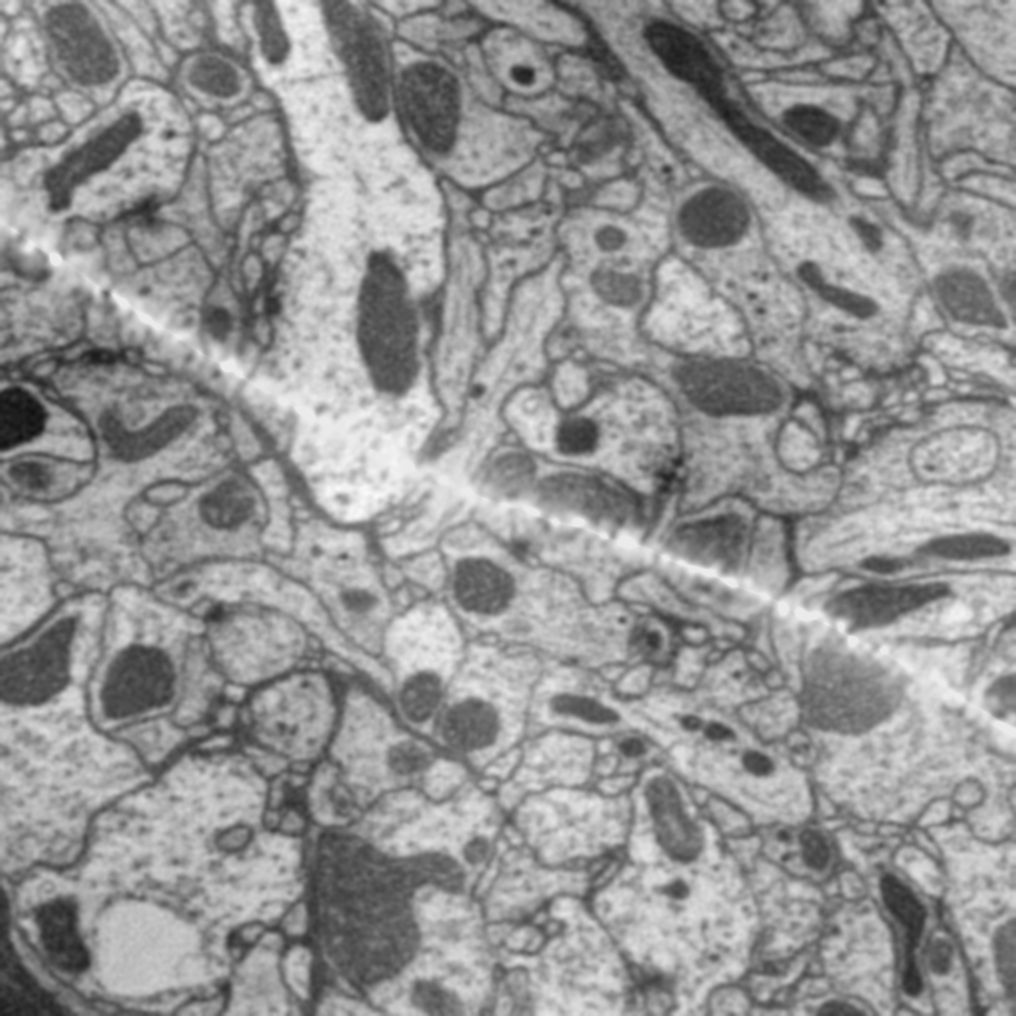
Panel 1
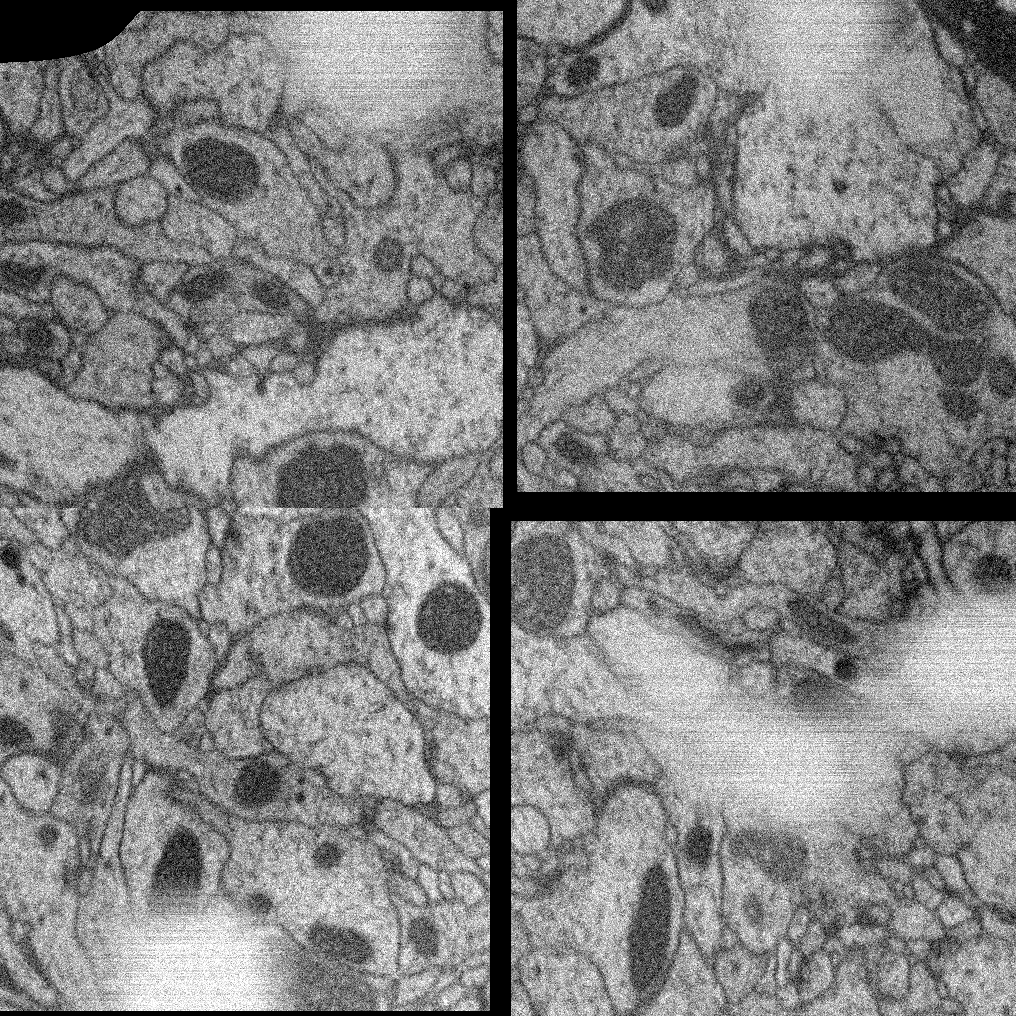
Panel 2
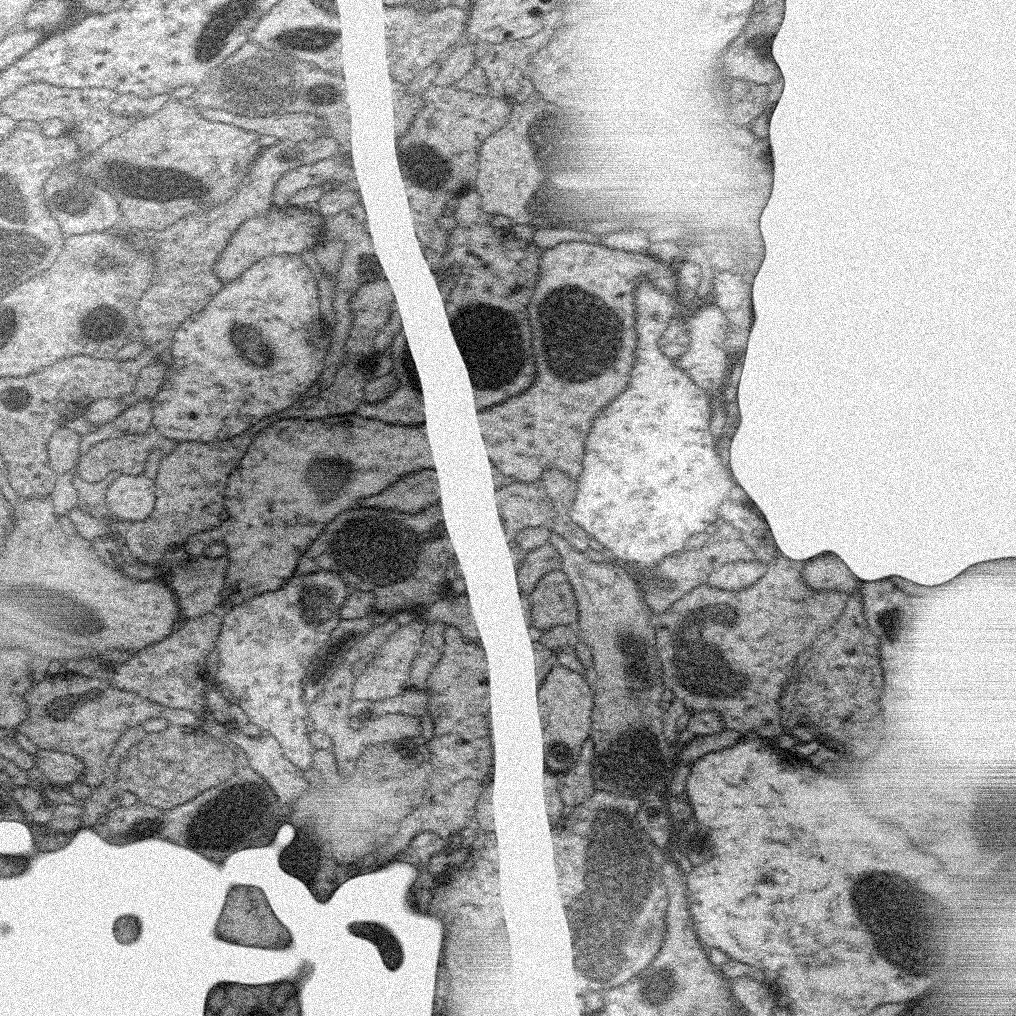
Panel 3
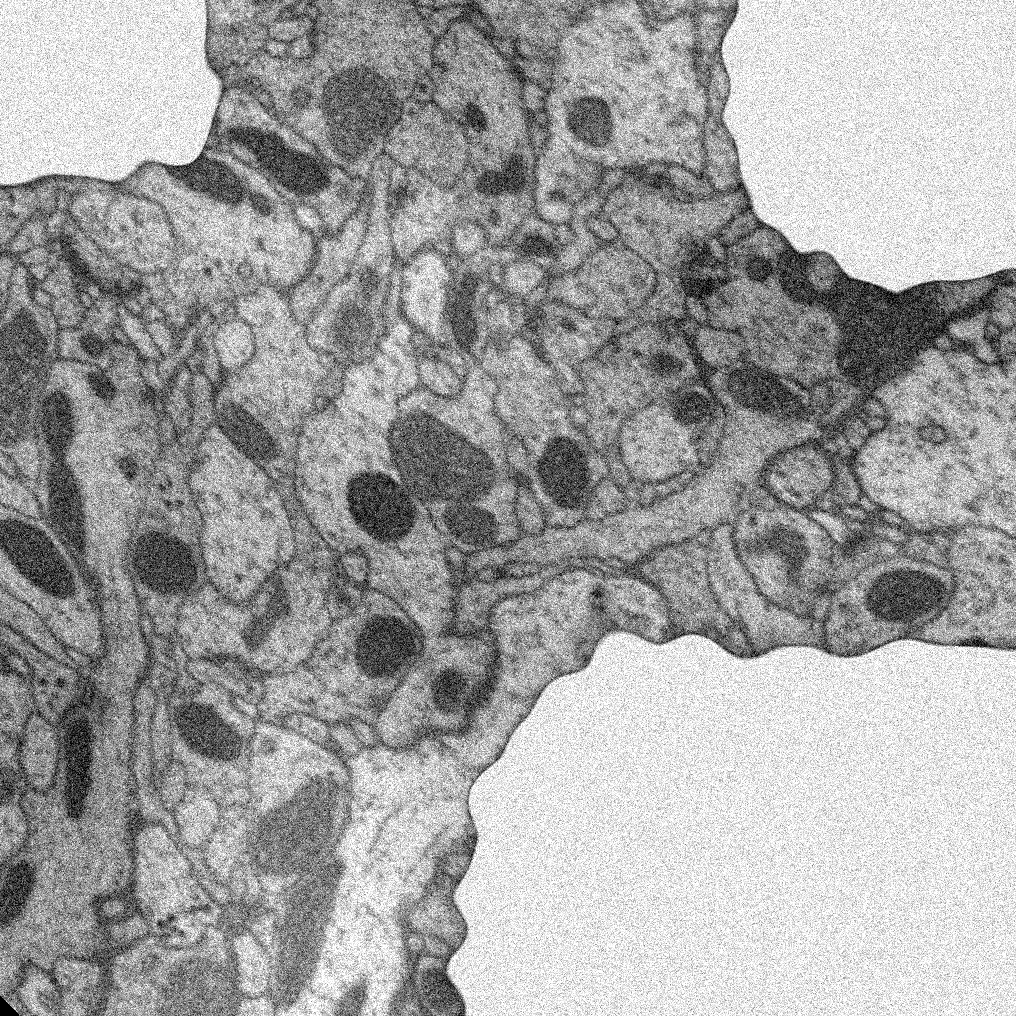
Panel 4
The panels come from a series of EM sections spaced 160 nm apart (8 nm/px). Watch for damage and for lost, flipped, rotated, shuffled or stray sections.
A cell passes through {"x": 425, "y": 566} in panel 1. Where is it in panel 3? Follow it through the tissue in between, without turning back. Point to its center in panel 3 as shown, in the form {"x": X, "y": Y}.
{"x": 553, "y": 602}

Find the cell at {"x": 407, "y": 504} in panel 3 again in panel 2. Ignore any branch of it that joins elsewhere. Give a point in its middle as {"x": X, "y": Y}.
{"x": 445, "y": 518}

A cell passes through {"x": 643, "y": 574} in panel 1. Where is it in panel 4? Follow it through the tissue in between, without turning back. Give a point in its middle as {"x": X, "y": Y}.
{"x": 437, "y": 376}

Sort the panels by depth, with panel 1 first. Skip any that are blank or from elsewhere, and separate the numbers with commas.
1, 4, 2, 3

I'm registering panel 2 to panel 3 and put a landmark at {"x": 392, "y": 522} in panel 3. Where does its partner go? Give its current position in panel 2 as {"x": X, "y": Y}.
{"x": 520, "y": 580}

